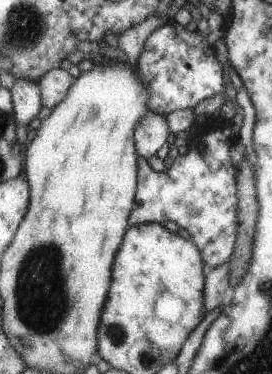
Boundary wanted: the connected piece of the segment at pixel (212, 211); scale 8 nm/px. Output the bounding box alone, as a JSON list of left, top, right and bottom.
[130,129,238,270]

